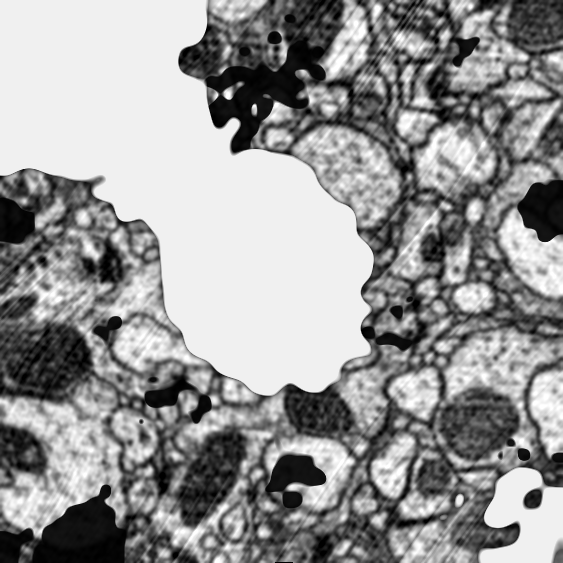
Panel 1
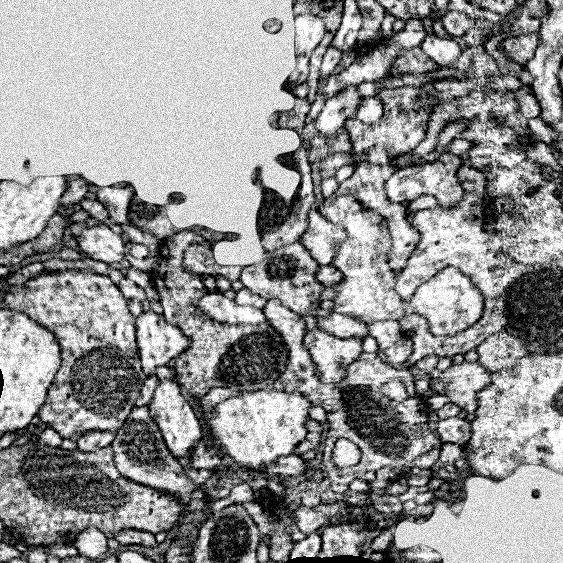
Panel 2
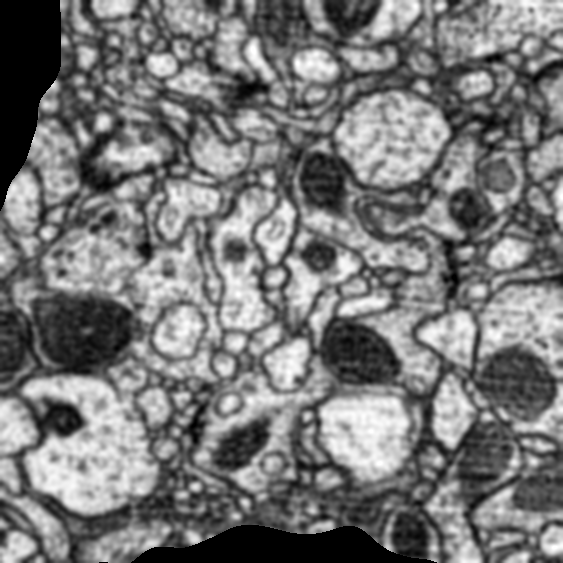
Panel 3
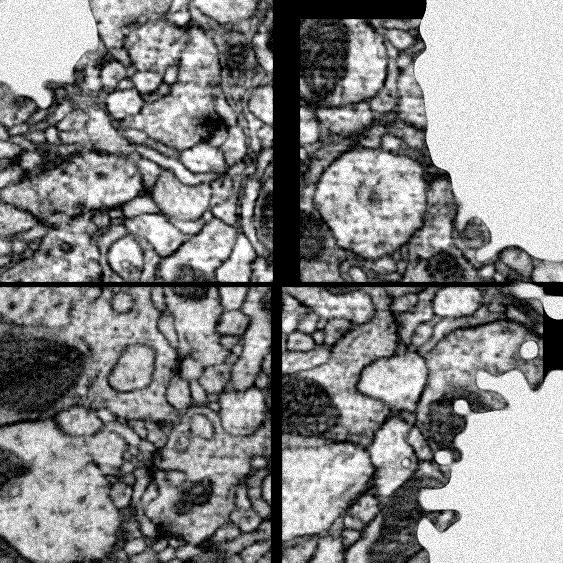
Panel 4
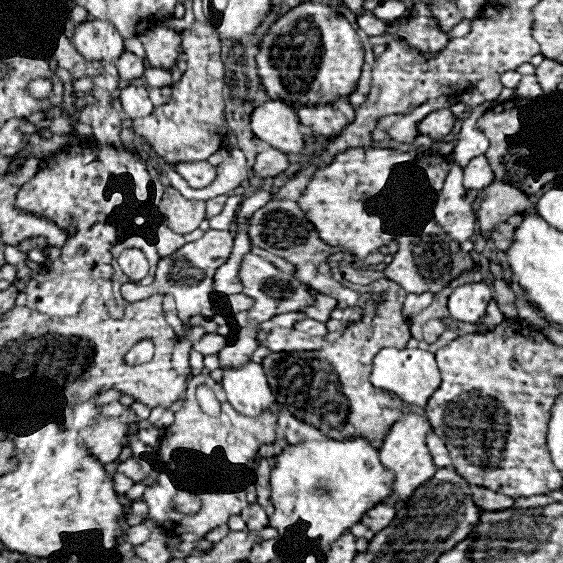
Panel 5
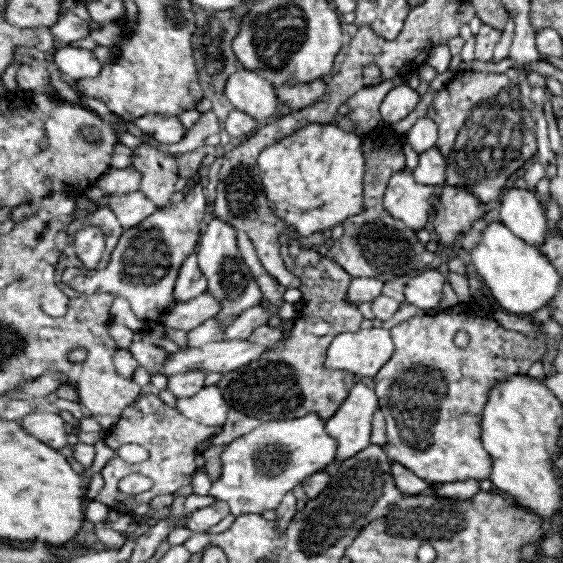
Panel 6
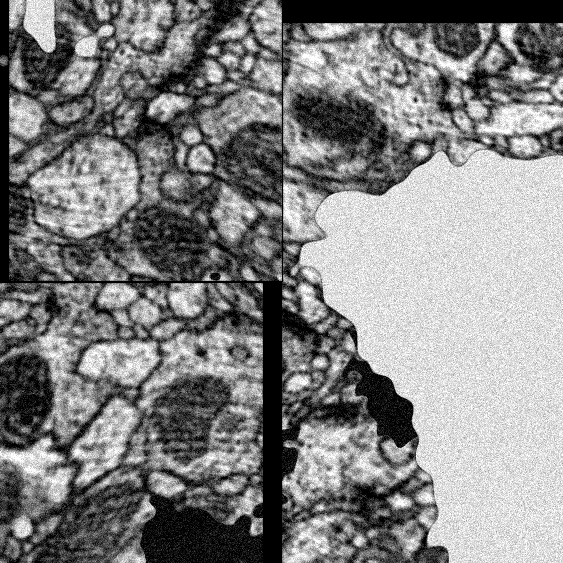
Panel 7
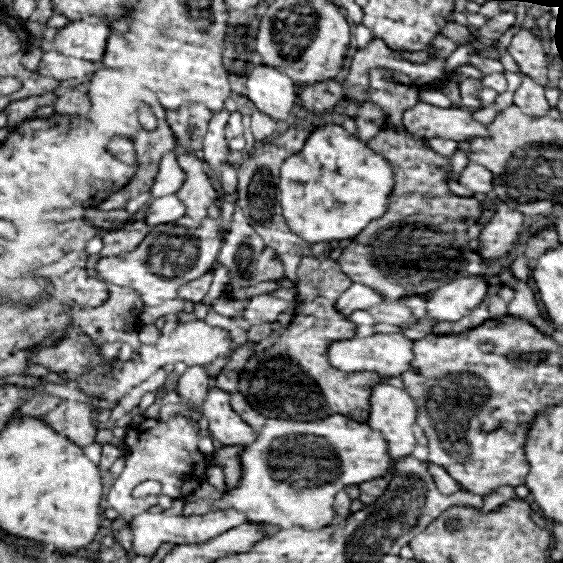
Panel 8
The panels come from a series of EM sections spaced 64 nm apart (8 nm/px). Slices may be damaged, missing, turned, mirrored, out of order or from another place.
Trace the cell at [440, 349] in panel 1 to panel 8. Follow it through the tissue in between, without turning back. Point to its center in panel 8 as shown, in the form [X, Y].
[391, 313]

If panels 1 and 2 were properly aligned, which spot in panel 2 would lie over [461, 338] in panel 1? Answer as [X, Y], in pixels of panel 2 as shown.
[119, 288]

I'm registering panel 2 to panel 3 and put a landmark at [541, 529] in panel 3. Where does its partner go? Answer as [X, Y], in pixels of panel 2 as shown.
[102, 532]

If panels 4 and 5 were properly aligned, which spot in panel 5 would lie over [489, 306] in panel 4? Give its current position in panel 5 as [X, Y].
[497, 305]

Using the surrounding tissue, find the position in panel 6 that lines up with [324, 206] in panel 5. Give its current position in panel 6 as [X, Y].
[275, 168]

